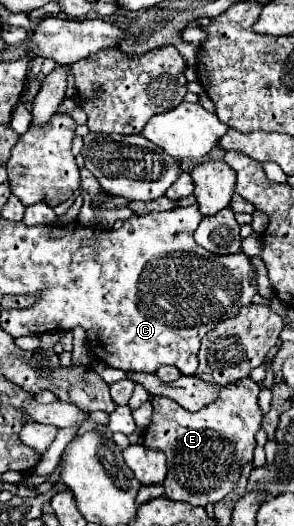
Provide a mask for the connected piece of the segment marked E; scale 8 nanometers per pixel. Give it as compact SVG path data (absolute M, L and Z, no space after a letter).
M250 377L228 385L220 391L218 401L200 411L186 411L176 401L166 397L152 397L152 423L144 431L144 445L162 449L168 461L168 475L164 479L166 497L206 507L224 499L238 483L240 471L252 461L256 447L254 435L260 431L262 411L258 409L260 387Z

